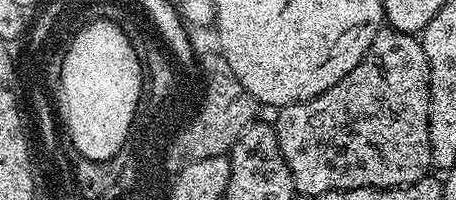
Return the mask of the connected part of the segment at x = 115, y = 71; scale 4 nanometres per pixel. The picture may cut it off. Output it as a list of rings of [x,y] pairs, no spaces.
[[[95,19],[94,22],[87,23],[66,49],[61,78],[67,86],[67,91],[62,95],[62,104],[66,107],[68,129],[74,131],[75,141],[85,151],[92,150],[97,156],[114,152],[116,141],[122,140],[124,127],[132,125],[142,98],[142,65],[129,38],[117,24],[107,19]]]

